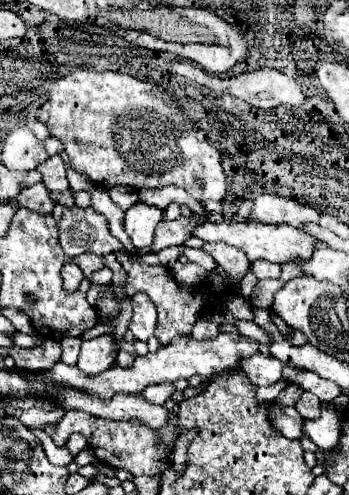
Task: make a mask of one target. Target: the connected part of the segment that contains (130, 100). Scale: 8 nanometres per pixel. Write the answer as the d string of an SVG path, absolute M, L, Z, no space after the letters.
M78 69L54 83L48 103L50 103L50 117L46 121L46 127L54 137L60 137L64 141L72 169L86 173L94 185L102 189L126 185L136 191L176 185L182 187L186 193L190 193L196 201L206 203L212 199L218 201L224 199L226 175L222 167L222 155L208 141L206 133L198 129L184 113L182 95L168 91L158 83L140 81L132 75Z

